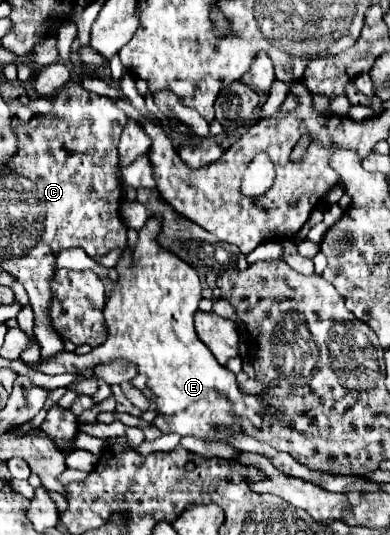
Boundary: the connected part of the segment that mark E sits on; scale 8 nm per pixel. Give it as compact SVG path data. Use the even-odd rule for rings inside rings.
M148 218L146 226L138 232L138 244L134 250L126 250L116 270L120 274L110 294L104 318L108 326L108 338L102 346L96 346L88 354L64 352L52 360L38 362L36 368L44 374L78 374L80 370L94 370L110 360L126 360L138 368L138 374L148 376L150 400L156 404L154 426L160 432L176 432L180 436L198 436L206 442L228 444L220 428L232 434L246 434L238 424L238 418L250 420L256 430L262 428L264 416L274 416L276 408L264 404L256 394L246 394L236 384L236 376L220 366L212 352L200 342L194 330L194 314L202 300L202 286L198 274L158 246L156 236L160 232L158 218Z

